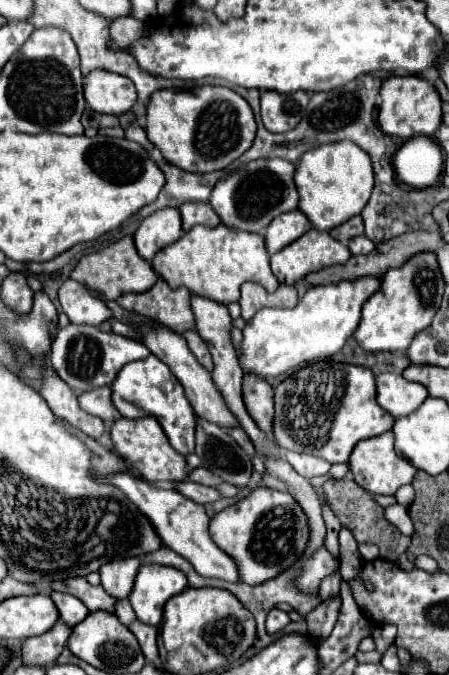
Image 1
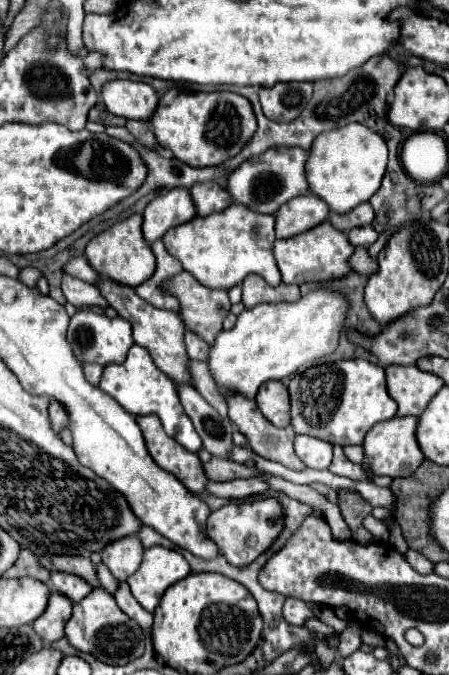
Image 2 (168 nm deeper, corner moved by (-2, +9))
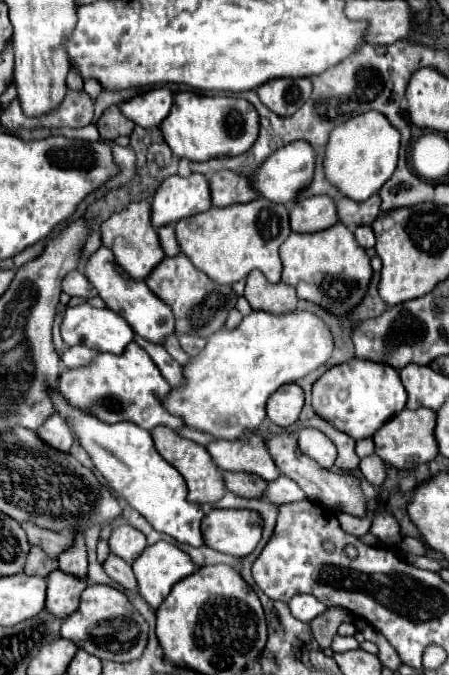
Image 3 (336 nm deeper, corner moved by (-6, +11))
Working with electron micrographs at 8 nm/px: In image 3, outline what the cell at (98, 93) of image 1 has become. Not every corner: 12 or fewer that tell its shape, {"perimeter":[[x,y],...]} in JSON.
{"perimeter":[[156,87],[118,107],[136,125],[158,127],[172,91]]}

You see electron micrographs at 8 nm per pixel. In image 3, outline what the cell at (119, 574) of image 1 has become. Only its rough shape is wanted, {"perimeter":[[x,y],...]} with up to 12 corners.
{"perimeter":[[130,525],[112,529],[110,553],[126,563],[146,547],[146,537]]}

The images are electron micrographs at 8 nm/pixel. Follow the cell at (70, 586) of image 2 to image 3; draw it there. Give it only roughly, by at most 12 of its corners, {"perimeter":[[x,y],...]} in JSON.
{"perimeter":[[82,535],[58,557],[58,569],[78,579],[88,577]]}

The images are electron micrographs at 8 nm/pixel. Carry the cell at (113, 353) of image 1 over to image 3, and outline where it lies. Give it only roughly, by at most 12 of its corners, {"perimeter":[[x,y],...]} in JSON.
{"perimeter":[[88,303],[66,309],[62,339],[122,355],[134,331]]}

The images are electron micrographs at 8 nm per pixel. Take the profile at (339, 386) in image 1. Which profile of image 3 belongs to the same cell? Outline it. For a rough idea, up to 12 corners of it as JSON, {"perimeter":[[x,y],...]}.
{"perimeter":[[330,367],[312,409],[352,439],[372,437],[406,407],[394,367]]}

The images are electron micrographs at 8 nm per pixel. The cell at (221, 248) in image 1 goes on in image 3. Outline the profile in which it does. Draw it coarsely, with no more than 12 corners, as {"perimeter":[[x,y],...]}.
{"perimeter":[[264,197],[180,219],[180,251],[232,285],[280,281],[288,211]]}

